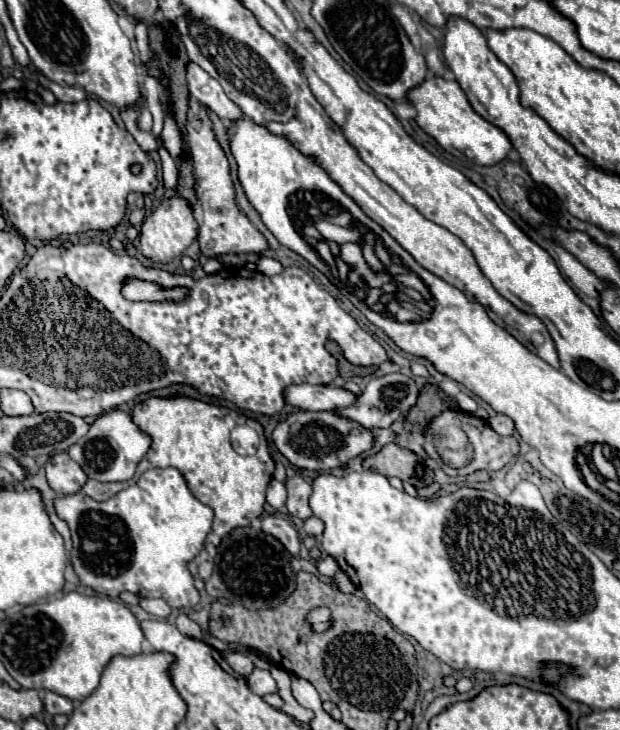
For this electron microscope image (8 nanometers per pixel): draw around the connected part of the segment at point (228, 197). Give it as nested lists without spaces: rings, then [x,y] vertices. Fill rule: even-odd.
[[[200,106],[200,110],[188,110],[188,120],[198,120],[198,140],[206,140],[206,152],[198,152],[198,166],[194,166],[196,172],[196,194],[202,202],[204,210],[204,222],[200,226],[198,242],[200,252],[206,256],[220,256],[220,254],[240,254],[240,252],[264,252],[268,248],[264,236],[250,224],[250,220],[238,210],[234,202],[234,186],[230,180],[228,160],[226,154],[216,140],[216,134],[212,130],[208,108]]]

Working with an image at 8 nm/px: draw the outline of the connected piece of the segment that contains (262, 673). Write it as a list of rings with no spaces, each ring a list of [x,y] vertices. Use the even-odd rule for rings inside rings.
[[[254,670],[246,680],[255,694],[263,695],[266,690],[276,690],[276,682],[268,670]]]

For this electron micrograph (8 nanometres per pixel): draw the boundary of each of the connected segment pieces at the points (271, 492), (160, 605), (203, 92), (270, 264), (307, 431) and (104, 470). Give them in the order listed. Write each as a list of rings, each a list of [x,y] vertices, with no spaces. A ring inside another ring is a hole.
[[[272,480],[268,484],[268,492],[266,492],[266,502],[272,506],[272,508],[280,508],[284,502],[286,502],[286,486],[278,480]]]
[[[140,598],[140,606],[154,618],[166,618],[172,612],[168,602],[164,602],[162,598]]]
[[[188,64],[186,70],[188,70],[186,78],[188,78],[190,96],[206,104],[220,120],[228,122],[228,126],[232,126],[236,118],[244,118],[242,110],[224,94],[222,86],[212,76],[208,76],[200,66]]]
[[[262,256],[262,258],[258,260],[258,270],[260,270],[262,274],[266,274],[266,276],[272,276],[272,274],[280,274],[280,272],[284,270],[284,266],[282,266],[276,258],[266,258],[266,256]]]
[[[300,410],[290,414],[274,428],[274,444],[276,448],[296,466],[304,470],[334,470],[344,466],[348,460],[360,456],[362,452],[370,450],[374,444],[374,436],[364,426],[356,426],[350,418],[340,418],[334,412],[308,412]]]
[[[116,408],[112,412],[98,416],[90,426],[88,434],[80,442],[76,442],[68,452],[80,464],[80,468],[86,472],[88,478],[94,478],[100,482],[124,482],[134,476],[138,462],[148,452],[148,446],[150,446],[148,434],[144,434],[132,422],[130,414]]]

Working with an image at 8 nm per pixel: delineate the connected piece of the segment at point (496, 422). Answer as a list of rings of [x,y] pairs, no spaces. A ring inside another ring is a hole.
[[[504,414],[492,416],[492,418],[488,420],[488,424],[490,424],[498,434],[502,434],[502,436],[510,436],[510,434],[514,434],[514,430],[516,430],[512,418],[508,418],[508,416],[504,416]]]

